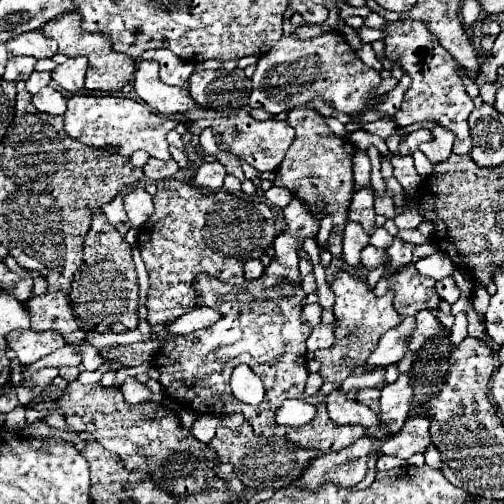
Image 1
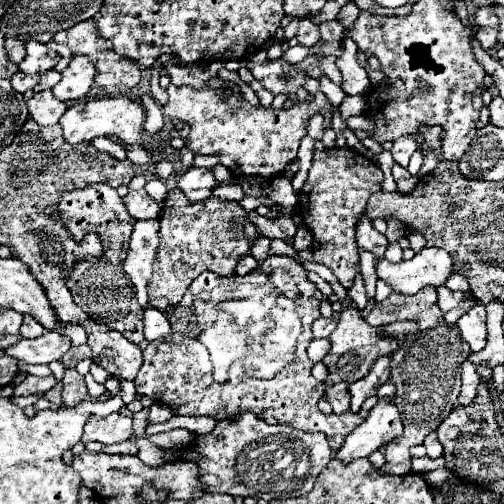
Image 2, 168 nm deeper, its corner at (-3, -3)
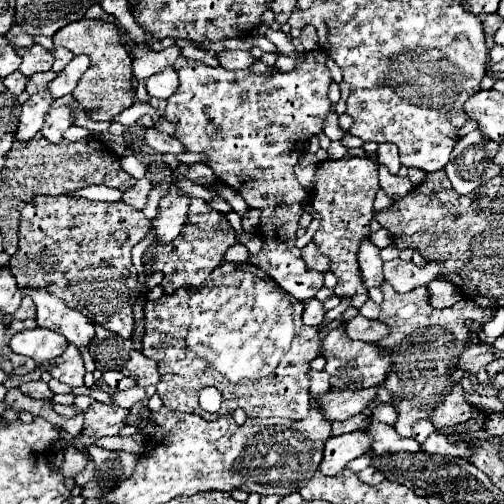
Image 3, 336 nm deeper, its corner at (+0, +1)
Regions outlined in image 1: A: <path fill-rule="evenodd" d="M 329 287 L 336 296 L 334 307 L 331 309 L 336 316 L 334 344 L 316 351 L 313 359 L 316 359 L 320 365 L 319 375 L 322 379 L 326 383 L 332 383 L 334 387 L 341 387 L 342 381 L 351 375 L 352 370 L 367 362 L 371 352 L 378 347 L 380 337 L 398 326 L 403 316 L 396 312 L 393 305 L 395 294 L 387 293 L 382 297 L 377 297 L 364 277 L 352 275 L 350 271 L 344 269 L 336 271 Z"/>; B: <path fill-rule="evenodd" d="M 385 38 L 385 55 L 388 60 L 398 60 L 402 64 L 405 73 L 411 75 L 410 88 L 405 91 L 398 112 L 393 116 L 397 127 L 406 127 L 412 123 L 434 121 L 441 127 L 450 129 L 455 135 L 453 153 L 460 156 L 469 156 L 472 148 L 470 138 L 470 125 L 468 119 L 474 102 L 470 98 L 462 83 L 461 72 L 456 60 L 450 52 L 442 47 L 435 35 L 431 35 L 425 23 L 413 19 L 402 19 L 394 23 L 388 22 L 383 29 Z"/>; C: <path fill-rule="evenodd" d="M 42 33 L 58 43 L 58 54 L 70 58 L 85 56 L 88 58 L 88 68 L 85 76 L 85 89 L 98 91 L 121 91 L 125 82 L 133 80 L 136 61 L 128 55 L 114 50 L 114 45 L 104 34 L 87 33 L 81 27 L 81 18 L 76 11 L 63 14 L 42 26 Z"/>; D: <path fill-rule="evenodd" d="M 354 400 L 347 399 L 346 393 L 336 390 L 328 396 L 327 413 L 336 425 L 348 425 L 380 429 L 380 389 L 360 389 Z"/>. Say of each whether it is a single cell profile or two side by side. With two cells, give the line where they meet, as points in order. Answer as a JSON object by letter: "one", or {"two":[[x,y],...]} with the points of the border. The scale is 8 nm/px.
{"A":"one","B":"one","C":"one","D":{"two":[[352,400],[367,405],[378,414]]}}

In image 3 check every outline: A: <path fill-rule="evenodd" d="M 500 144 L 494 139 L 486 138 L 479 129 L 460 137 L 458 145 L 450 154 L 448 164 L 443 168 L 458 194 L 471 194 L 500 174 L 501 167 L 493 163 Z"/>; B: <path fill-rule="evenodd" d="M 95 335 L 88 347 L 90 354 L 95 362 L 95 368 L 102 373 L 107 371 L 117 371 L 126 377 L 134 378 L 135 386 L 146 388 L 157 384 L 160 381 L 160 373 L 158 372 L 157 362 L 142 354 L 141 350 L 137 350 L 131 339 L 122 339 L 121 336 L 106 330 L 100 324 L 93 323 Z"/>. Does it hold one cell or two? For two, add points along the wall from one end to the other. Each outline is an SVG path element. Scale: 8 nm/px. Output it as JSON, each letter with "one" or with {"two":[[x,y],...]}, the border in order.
{"A":"one","B":"one"}

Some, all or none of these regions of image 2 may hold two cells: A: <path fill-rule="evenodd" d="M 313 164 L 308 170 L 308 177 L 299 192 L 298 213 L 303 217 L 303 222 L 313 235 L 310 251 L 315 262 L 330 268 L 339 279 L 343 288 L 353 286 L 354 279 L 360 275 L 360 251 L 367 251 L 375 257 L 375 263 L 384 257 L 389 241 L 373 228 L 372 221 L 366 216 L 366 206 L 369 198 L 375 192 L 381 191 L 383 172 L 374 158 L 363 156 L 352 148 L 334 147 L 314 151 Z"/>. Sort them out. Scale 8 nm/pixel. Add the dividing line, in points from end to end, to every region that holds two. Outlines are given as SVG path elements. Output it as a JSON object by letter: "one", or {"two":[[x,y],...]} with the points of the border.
{"A":{"two":[[365,215],[358,220],[355,226],[355,240],[360,250]]}}

